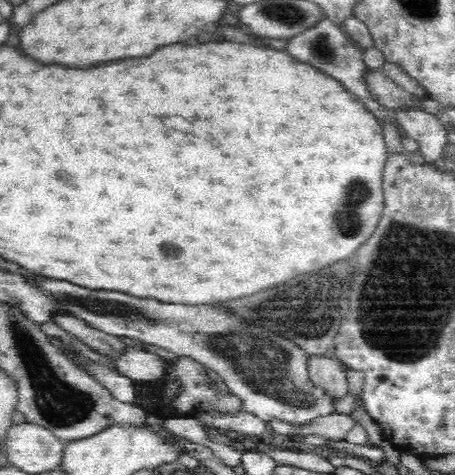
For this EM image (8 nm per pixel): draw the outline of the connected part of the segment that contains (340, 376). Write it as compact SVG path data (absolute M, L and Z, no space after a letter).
M310 355L307 367L311 383L339 400L348 394L347 367L339 359Z

